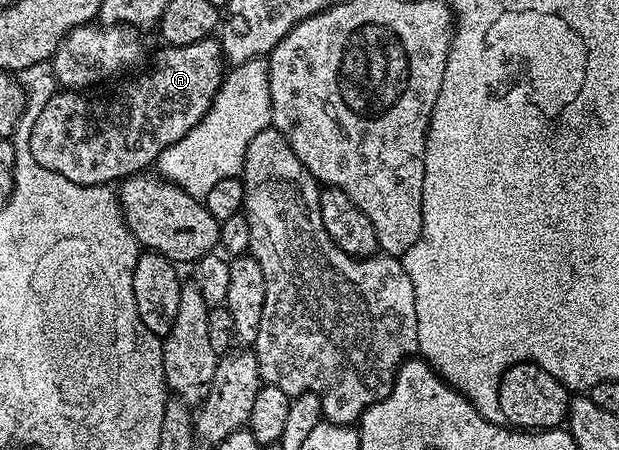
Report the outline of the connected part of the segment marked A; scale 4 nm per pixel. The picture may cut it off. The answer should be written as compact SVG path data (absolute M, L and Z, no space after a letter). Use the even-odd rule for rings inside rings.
M208 37L190 45L171 45L161 47L150 69L142 68L134 81L125 81L110 97L88 97L85 91L58 91L39 111L35 123L29 128L31 155L39 167L71 179L80 185L107 185L120 183L126 177L148 170L157 157L171 143L179 143L195 123L207 115L213 106L221 82L225 79L227 62L221 51L220 40Z

